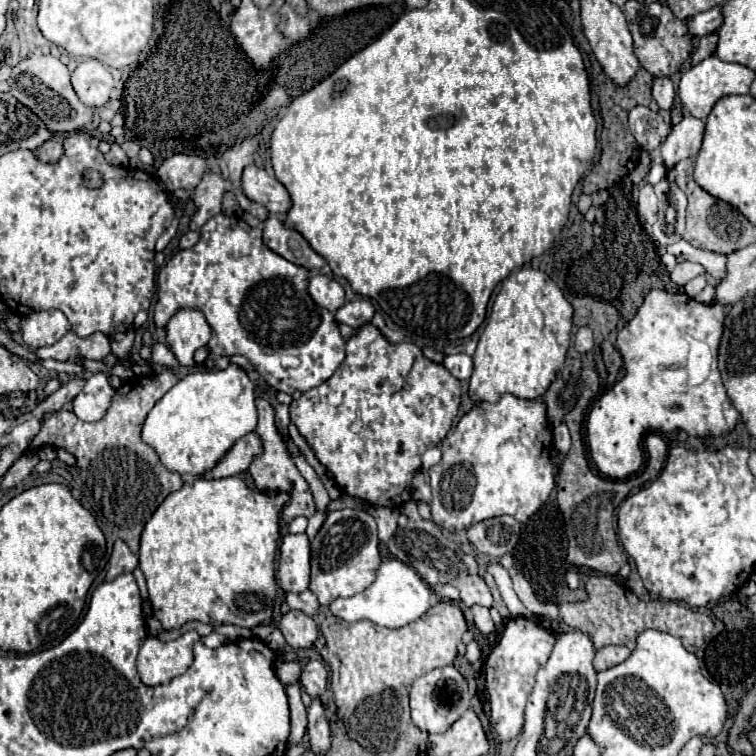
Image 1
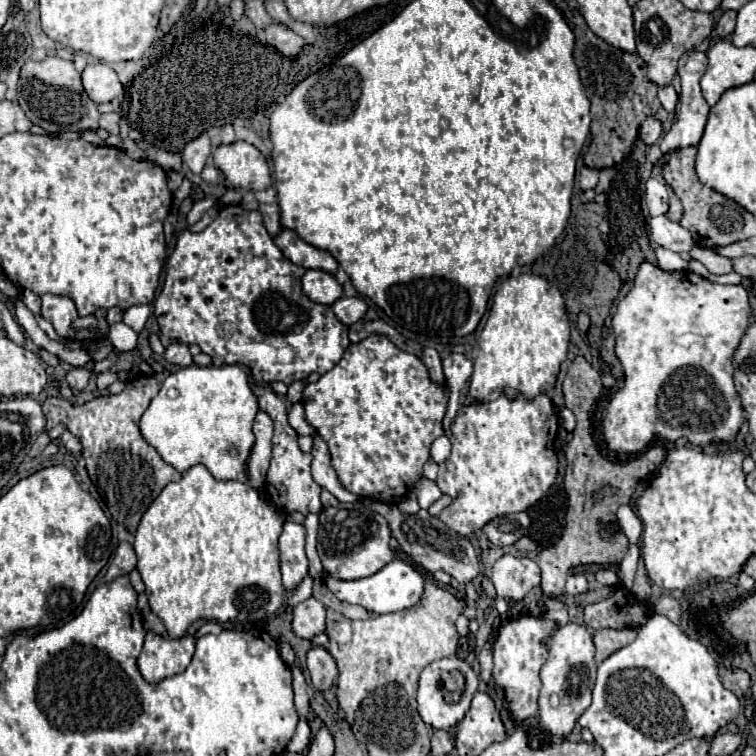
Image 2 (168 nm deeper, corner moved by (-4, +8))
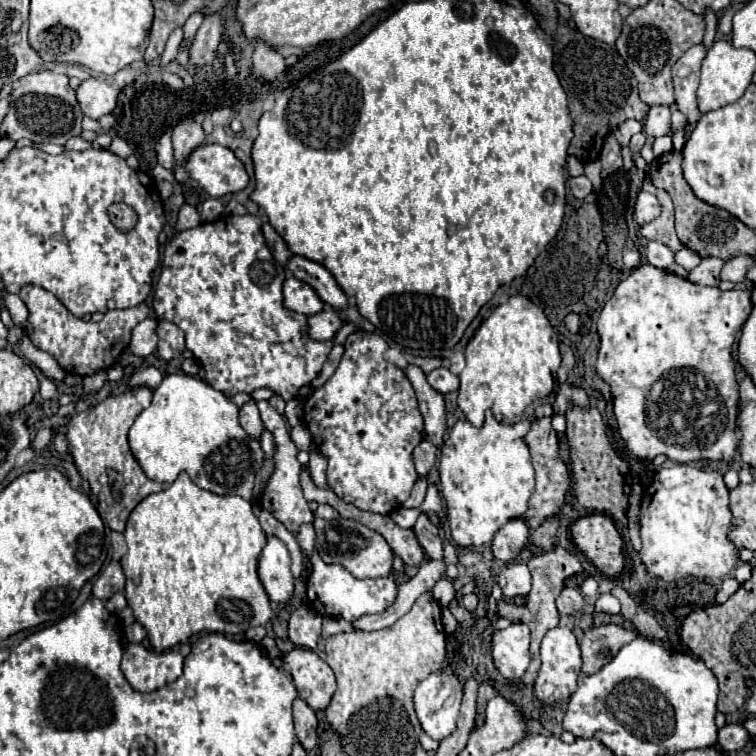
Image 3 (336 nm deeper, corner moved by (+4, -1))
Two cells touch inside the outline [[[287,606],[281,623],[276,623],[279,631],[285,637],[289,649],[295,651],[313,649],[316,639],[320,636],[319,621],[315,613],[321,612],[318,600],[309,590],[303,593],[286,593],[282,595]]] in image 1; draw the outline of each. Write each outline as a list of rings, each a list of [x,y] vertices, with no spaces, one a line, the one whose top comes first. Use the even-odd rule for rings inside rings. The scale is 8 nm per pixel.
[[[309,590],[303,591],[303,593],[286,593],[282,595],[282,599],[285,598],[287,601],[286,609],[288,610],[299,610],[311,618],[317,617],[315,613],[321,612],[318,600],[315,595]]]
[[[285,609],[284,612],[281,623],[276,625],[285,637],[289,649],[293,651],[302,649],[303,652],[308,652],[307,649],[310,648],[311,651],[316,639],[320,636],[319,621],[299,610]]]

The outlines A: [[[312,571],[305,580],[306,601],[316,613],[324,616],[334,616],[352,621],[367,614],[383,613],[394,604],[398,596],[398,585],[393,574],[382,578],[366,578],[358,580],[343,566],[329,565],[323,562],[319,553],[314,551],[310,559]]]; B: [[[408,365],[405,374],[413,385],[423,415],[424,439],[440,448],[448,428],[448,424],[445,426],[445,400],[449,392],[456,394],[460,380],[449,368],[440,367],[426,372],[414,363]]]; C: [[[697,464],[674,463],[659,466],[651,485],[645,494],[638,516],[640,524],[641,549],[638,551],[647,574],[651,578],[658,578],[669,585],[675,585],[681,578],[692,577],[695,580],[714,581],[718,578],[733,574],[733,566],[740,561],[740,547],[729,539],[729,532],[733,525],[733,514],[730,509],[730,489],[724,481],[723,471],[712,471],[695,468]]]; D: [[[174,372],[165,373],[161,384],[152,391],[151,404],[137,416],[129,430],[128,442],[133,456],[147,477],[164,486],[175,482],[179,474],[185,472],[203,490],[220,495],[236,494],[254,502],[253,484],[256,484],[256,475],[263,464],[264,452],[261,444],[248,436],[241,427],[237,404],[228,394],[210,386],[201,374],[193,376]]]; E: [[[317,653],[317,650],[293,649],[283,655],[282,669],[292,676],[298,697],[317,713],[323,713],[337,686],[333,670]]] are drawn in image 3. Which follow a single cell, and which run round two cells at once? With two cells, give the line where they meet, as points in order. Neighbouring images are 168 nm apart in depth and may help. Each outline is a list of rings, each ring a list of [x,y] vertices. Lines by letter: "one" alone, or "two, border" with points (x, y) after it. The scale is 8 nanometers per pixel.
A: one
B: two, border (427, 372), (425, 374), (426, 381), (445, 397)
C: one
D: one
E: one

